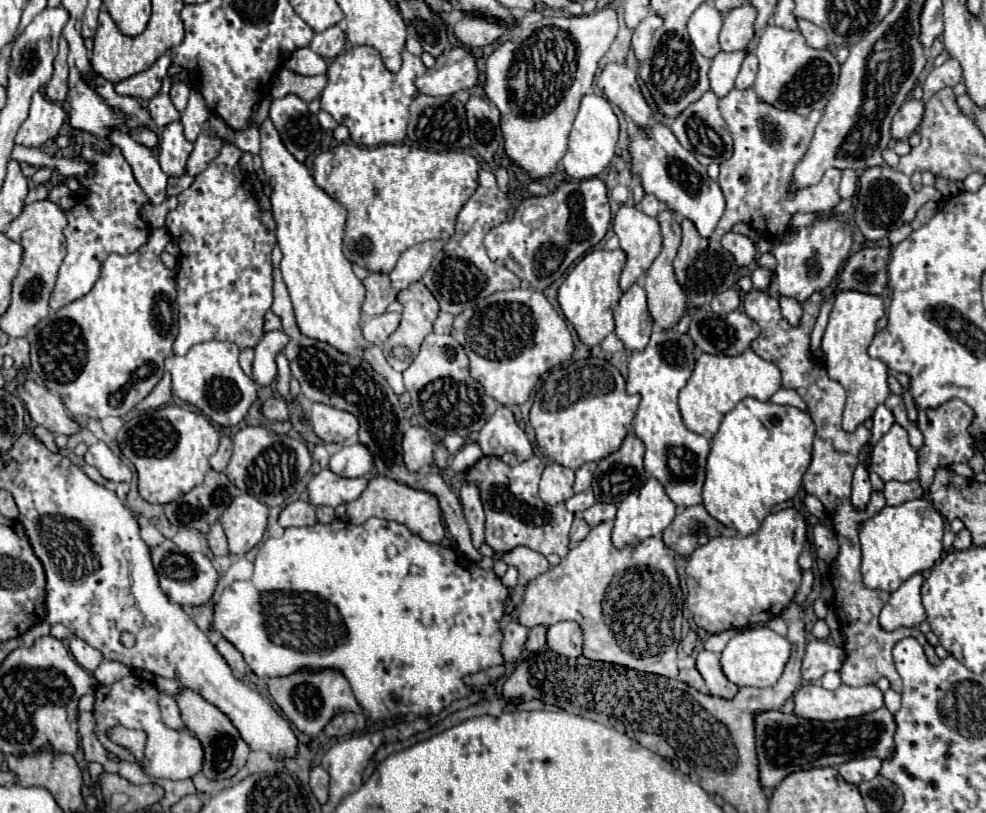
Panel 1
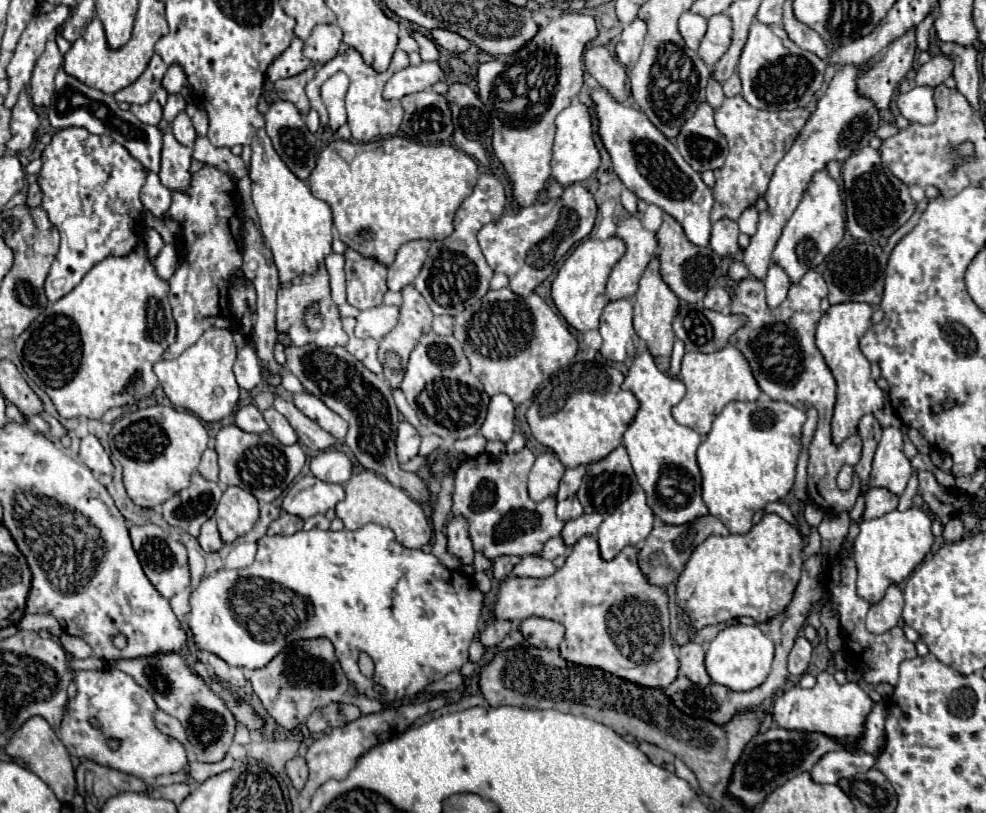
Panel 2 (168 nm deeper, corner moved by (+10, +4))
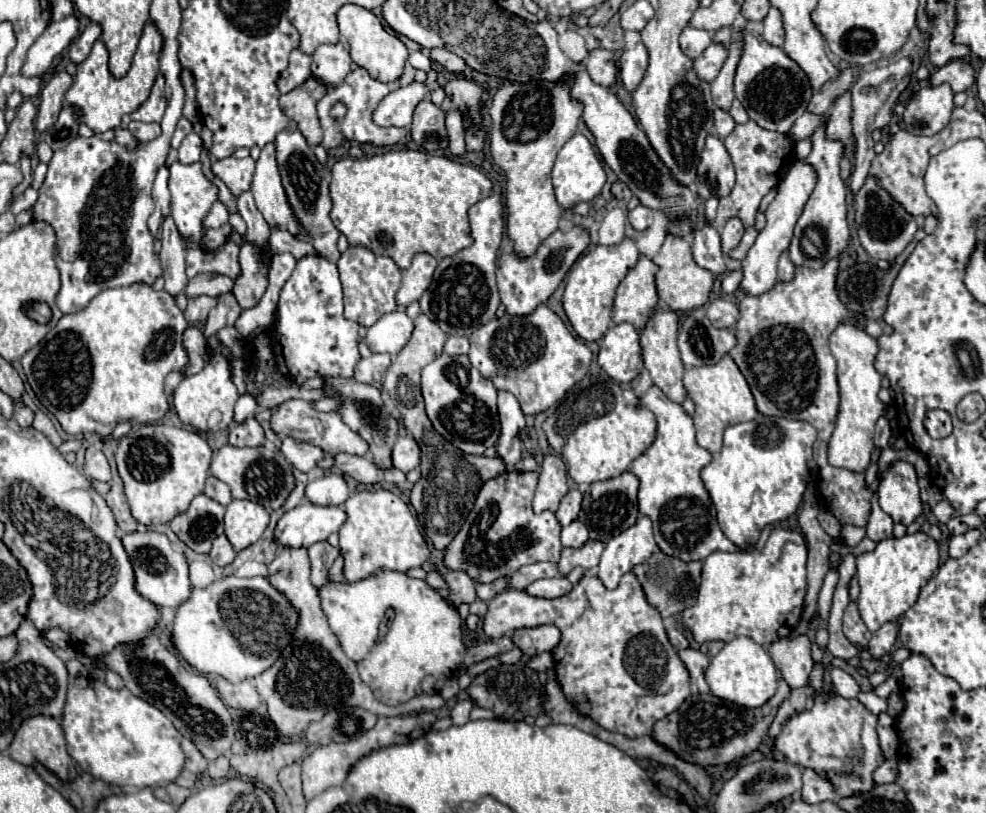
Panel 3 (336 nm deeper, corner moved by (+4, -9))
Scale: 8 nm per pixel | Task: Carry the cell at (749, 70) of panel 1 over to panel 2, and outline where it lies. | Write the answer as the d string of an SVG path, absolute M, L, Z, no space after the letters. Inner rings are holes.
M737 72L729 80L723 82L723 92L725 92L725 96L737 96L737 94L741 94L741 80L739 80Z

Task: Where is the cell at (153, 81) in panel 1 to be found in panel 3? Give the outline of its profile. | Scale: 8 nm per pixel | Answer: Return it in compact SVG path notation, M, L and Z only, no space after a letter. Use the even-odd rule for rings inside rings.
M155 81L149 99L131 113L131 119L143 121L143 123L161 123L165 113L165 81Z

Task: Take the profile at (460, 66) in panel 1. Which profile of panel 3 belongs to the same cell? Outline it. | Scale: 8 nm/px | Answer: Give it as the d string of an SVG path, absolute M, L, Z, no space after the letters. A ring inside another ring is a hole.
M411 83L407 87L399 87L391 91L387 97L379 101L373 111L373 121L379 127L409 127L413 109L431 89L425 83Z

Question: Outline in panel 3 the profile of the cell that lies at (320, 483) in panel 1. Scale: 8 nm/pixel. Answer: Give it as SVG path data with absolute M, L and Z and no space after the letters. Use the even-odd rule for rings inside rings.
M305 501L279 519L273 539L285 549L309 549L319 541L327 541L331 533L337 533L345 519L347 515L341 507L319 507Z

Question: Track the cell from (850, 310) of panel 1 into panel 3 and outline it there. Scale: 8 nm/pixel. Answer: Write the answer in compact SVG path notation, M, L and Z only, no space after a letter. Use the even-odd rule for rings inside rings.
M839 325L829 337L829 345L833 357L837 359L837 381L841 397L835 429L829 439L829 463L853 473L865 473L871 463L875 421L885 413L885 405L877 397L881 389L881 375L875 369L877 341L855 325Z

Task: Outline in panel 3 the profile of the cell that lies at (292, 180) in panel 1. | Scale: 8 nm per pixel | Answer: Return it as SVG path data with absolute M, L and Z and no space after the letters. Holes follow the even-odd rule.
M273 143L261 149L251 191L255 195L257 209L263 213L269 225L279 225L281 229L287 229L291 235L301 233L301 225L297 225L297 219L293 217L293 211L289 209L287 197L281 185L281 175L277 169Z

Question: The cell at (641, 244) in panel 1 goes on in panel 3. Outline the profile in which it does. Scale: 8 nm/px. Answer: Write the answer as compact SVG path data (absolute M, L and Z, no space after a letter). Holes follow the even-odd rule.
M641 255L639 263L627 273L617 287L613 323L631 323L635 329L645 329L647 321L657 311L657 289L655 289L657 265Z

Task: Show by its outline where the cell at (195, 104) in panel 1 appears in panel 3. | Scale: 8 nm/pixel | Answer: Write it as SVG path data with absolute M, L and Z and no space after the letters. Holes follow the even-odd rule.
M194 131L187 135L180 147L178 148L178 161L183 165L189 165L189 163L195 163L200 160L203 142L198 134Z

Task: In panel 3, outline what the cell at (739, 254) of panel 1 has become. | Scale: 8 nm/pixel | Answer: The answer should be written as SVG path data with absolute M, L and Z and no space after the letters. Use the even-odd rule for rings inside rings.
M733 217L733 219L727 221L727 225L725 225L723 233L721 233L721 243L723 243L723 253L725 253L725 255L727 255L733 247L739 245L743 233L745 233L745 227L743 227L741 219Z

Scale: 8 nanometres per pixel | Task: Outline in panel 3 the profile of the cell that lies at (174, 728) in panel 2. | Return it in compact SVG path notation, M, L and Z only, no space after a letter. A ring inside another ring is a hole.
M183 739L183 741L181 741L181 747L183 747L185 757L187 757L187 761L185 761L185 769L191 771L193 775L201 775L201 773L205 773L205 771L207 771L207 759L201 755L201 751L199 751L189 739Z

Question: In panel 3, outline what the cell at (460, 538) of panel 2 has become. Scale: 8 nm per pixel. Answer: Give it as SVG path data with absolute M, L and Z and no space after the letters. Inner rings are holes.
M445 571L443 577L445 577L447 589L449 589L447 601L453 607L459 607L461 603L471 605L477 599L477 595L475 595L475 581L471 577L465 577L465 573L449 573L449 571Z

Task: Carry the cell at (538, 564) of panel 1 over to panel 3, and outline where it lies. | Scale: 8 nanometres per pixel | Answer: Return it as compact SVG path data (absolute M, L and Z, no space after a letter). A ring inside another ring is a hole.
M557 577L557 579L541 579L529 585L525 591L533 597L545 597L545 599L557 599L563 597L573 589L571 581L567 577Z

